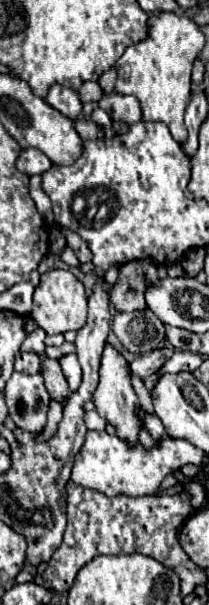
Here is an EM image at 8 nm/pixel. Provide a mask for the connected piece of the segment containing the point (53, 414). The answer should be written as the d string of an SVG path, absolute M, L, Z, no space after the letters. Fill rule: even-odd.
M52 399L52 403L50 403L50 407L48 407L48 423L46 423L46 429L44 429L44 433L42 433L38 439L48 439L48 437L52 437L52 433L54 433L56 427L58 427L58 421L62 419L62 411L64 411L66 403L68 403L68 399L62 399L62 401Z

